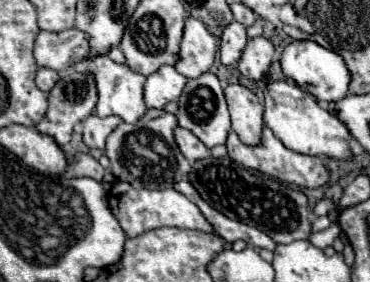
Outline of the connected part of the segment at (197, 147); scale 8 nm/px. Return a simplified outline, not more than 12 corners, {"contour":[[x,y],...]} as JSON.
{"contour":[[177,127],[175,141],[191,163],[211,155],[189,129]]}

